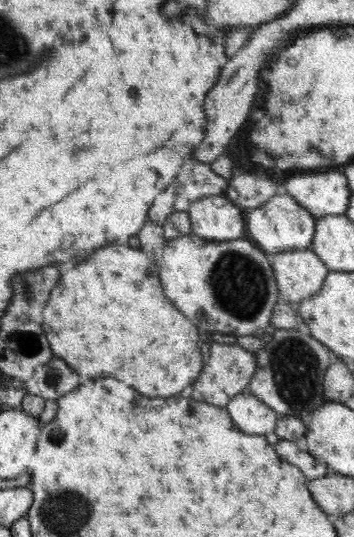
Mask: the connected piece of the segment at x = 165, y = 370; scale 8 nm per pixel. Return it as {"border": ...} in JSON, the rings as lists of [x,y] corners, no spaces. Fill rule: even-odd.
{"border":[[[136,243],[98,248],[92,256],[86,257],[73,268],[66,263],[61,269],[60,265],[60,274],[62,278],[52,288],[52,296],[44,306],[42,328],[52,346],[52,352],[62,360],[66,360],[72,370],[88,378],[102,376],[102,378],[122,380],[150,398],[156,398],[156,396],[170,398],[198,380],[202,372],[202,356],[200,352],[196,352],[198,328],[184,314],[180,314],[176,306],[166,298],[159,279],[157,262],[148,258]]]}

